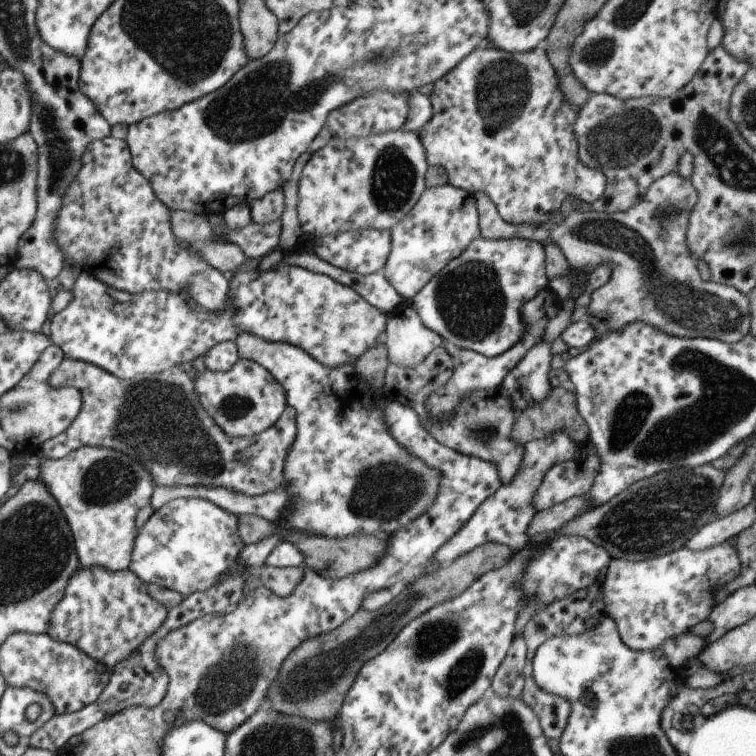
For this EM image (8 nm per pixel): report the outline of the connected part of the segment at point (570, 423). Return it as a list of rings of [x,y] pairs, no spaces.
[[[552,388],[550,394],[542,402],[538,400],[538,402],[532,402],[530,407],[526,406],[514,422],[512,442],[526,445],[533,440],[540,440],[542,437],[549,436],[553,431],[566,432],[579,449],[589,442],[588,426],[578,412],[575,393],[570,392],[570,390]]]

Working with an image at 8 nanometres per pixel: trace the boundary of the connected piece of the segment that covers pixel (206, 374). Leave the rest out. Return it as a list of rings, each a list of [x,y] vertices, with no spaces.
[[[239,359],[232,368],[224,372],[204,370],[193,382],[206,412],[234,439],[265,432],[280,418],[287,406],[284,388],[274,380],[268,370],[252,360]]]

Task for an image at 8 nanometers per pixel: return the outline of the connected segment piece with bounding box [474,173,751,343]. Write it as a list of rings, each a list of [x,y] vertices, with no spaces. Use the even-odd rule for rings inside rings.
[[[678,173],[668,174],[656,180],[648,188],[640,204],[632,206],[628,212],[616,212],[616,214],[595,211],[572,212],[566,218],[560,213],[542,224],[508,224],[502,220],[492,198],[487,196],[486,192],[476,192],[474,196],[479,213],[481,237],[536,239],[542,245],[546,244],[546,240],[554,240],[554,244],[564,252],[570,268],[574,268],[576,272],[591,275],[598,266],[612,271],[610,280],[592,292],[592,300],[584,317],[592,324],[596,339],[642,320],[644,324],[650,324],[676,338],[707,337],[726,343],[736,343],[751,333],[749,298],[747,294],[742,294],[732,286],[713,281],[704,282],[697,270],[697,260],[686,248],[684,234],[688,226],[688,216],[698,202],[698,192],[692,184],[692,179],[683,178]]]

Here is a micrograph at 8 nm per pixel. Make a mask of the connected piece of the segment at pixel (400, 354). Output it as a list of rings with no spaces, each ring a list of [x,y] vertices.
[[[403,301],[386,316],[384,342],[392,364],[402,368],[418,366],[432,350],[443,345],[444,340],[424,326],[410,302]]]

